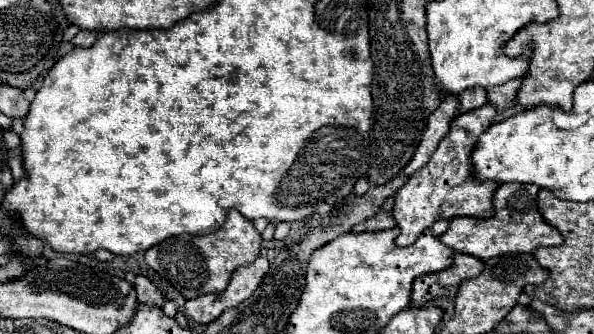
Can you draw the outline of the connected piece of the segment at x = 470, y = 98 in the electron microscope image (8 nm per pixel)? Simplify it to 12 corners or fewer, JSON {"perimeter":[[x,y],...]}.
{"perimeter":[[486,90],[460,94],[460,112],[470,112],[486,102]]}

